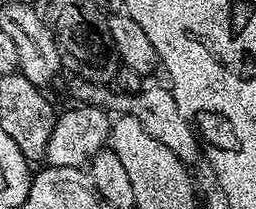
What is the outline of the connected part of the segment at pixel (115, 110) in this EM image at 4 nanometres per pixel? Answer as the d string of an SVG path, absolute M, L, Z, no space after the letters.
M78 79L73 92L78 96L82 105L97 105L113 114L127 114L131 118L136 118L139 126L151 134L151 138L163 142L171 154L175 154L180 160L192 162L199 156L199 137L192 124L183 118L179 105L176 104L172 91L164 83L142 86L137 92L122 94L109 86L93 84L90 80Z

